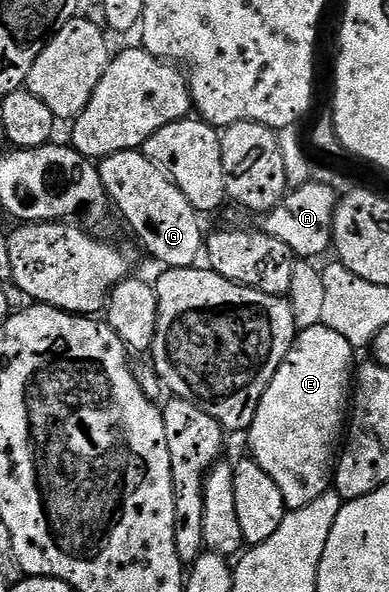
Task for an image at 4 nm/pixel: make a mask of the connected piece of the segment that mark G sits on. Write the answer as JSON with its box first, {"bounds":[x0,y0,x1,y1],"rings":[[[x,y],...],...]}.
{"bounds":[98,150,206,270],"rings":[[[127,150],[111,154],[99,159],[98,165],[102,184],[108,191],[111,205],[115,209],[117,206],[124,213],[125,220],[132,225],[132,230],[140,237],[141,244],[158,261],[165,262],[163,264],[165,267],[174,270],[181,270],[187,266],[195,267],[199,263],[196,262],[199,258],[201,261],[202,251],[206,246],[206,230],[200,227],[202,215],[199,210],[194,208],[194,204],[190,204],[190,200],[186,200],[186,196],[182,196],[182,192],[168,179],[167,174],[162,173],[154,164],[150,164],[150,160],[146,160],[146,156],[140,150]]]}

